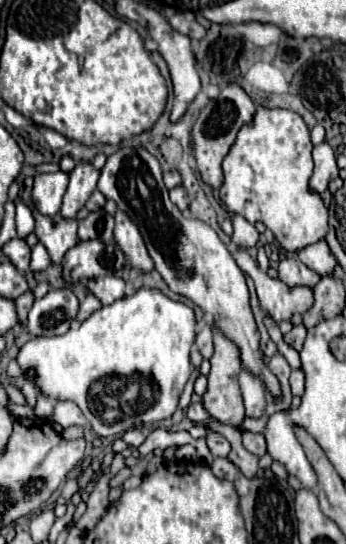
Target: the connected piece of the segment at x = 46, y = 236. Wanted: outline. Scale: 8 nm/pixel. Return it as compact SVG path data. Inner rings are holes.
M28 193L22 195L22 201L32 209L34 219L36 219L36 237L38 241L46 247L46 251L50 253L52 263L60 263L64 253L74 247L78 243L78 235L76 235L76 221L68 221L64 219L60 213L56 215L42 215L38 213L30 201L28 201Z

